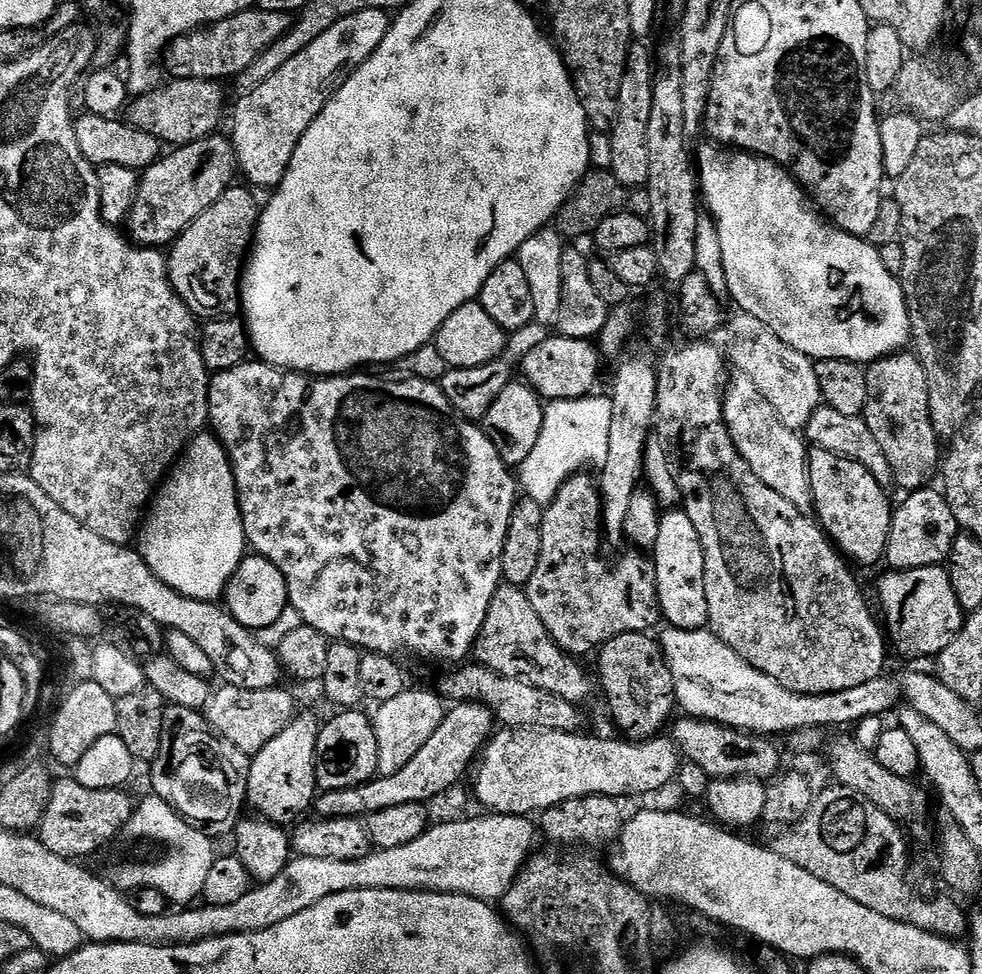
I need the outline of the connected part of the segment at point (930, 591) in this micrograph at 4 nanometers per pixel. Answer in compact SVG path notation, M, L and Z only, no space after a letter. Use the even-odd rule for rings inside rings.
M935 564L914 570L897 568L885 573L876 588L876 596L880 599L880 612L884 615L882 624L891 647L893 644L897 654L908 660L940 656L942 650L958 638L966 619L964 608L954 594L947 567Z

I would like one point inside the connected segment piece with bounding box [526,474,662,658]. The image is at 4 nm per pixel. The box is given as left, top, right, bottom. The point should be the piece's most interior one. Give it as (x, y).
(583, 602)

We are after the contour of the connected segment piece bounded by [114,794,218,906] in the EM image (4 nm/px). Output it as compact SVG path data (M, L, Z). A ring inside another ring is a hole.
M148 794L141 804L139 801L133 807L126 832L136 840L153 840L156 844L165 844L168 853L161 860L122 865L116 872L115 887L121 890L153 888L163 894L165 901L172 906L188 906L201 899L202 886L218 855L218 849L212 845L212 840L204 833L207 831L203 827L185 820L162 797Z

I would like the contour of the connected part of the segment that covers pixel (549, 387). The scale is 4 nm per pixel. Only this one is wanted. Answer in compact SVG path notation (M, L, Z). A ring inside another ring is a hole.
M551 334L545 340L540 340L524 356L520 368L524 383L529 384L545 402L554 400L580 400L584 396L593 395L597 391L596 383L600 380L600 360L602 353L592 340L579 340L578 338L568 338L559 334Z

